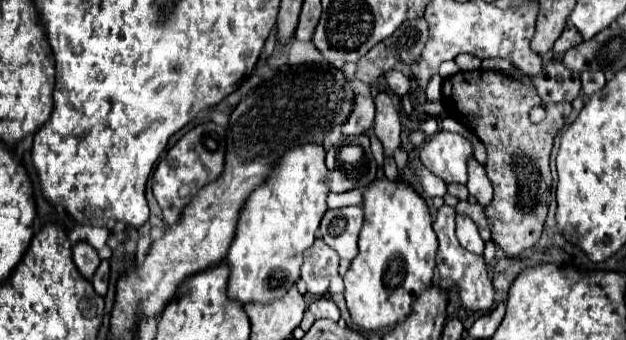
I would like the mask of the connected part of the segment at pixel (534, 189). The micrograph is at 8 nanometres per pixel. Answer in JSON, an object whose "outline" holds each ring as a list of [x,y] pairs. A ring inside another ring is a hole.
{"outline":[[[459,71],[453,77],[443,81],[443,105],[449,117],[467,125],[487,147],[487,163],[485,171],[495,189],[493,201],[485,207],[485,215],[491,227],[493,241],[505,251],[507,257],[517,257],[523,249],[533,247],[543,231],[543,223],[547,217],[547,207],[551,203],[551,171],[549,171],[549,155],[553,147],[555,135],[563,129],[565,119],[571,113],[571,103],[547,103],[543,105],[535,89],[519,83],[517,79],[497,73],[497,71]],[[533,107],[545,107],[545,119],[541,123],[533,123],[529,119],[529,111]]]}

